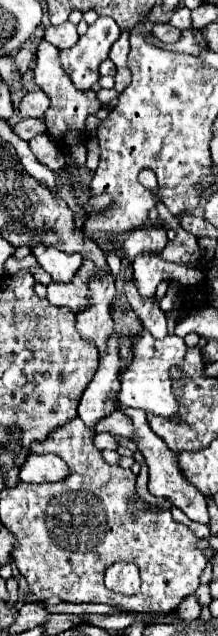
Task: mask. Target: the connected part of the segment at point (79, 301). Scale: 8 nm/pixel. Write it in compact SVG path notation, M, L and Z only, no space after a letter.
M86 259L84 265L80 267L80 271L76 273L76 277L70 283L56 283L52 281L48 285L48 301L54 307L68 307L72 313L82 313L82 309L86 309L88 303L88 279L94 277L94 273L98 273L98 267Z

